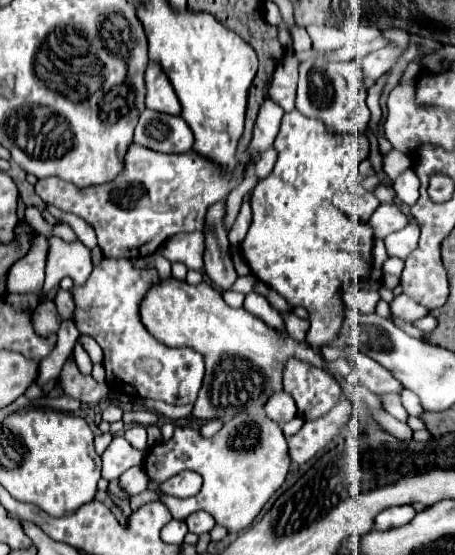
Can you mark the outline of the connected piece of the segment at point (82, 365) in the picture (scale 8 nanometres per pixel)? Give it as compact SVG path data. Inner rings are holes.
M79 340L76 341L74 348L74 357L76 365L83 373L84 375L89 375L92 372L93 363L89 359L89 356L87 355L86 351L81 347L81 344L79 343Z

